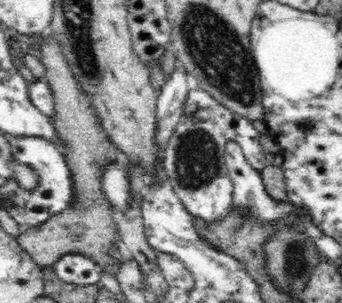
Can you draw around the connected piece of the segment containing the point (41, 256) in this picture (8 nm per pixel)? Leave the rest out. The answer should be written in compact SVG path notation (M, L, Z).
M57 39L46 40L42 46L42 58L44 60L44 79L52 86L54 95L55 114L52 118L54 128L58 130L59 139L63 142L65 160L70 168L76 198L72 200L72 206L63 211L63 214L55 215L42 224L22 228L16 236L18 244L32 257L38 267L50 268L56 261L70 250L78 250L80 255L92 256L96 264L102 268L110 268L112 262L104 252L108 250L108 244L119 240L116 236L112 214L108 210L106 196L102 195L102 170L105 165L113 160L122 159L118 149L110 143L106 132L102 131L92 102L81 90L80 83L73 77L72 70L66 64L65 55L61 53L60 42Z

